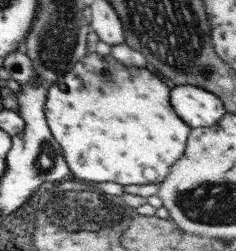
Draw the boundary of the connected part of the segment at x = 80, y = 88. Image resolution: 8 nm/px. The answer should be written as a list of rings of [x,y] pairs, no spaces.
[[[93,51],[57,80],[48,90],[44,114],[75,177],[95,183],[113,181],[123,186],[160,184],[169,173],[169,167],[183,155],[191,127],[173,111],[169,103],[171,89],[151,71],[127,67],[111,54],[102,56]]]

